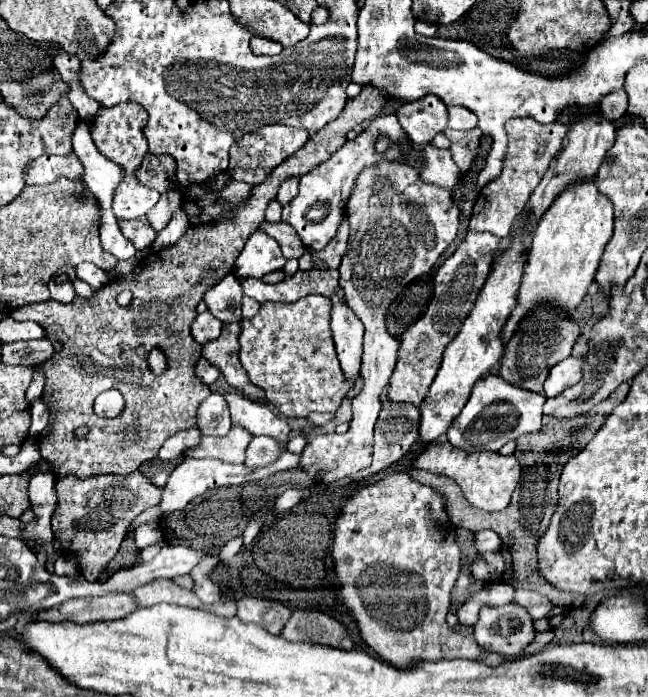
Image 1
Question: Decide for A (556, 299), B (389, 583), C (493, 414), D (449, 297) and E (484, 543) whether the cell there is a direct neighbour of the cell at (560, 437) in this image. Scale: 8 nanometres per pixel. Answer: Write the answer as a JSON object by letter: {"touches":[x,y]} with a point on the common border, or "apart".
{"A":"apart","B":{"touches":[437,493]},"C":{"touches":[532,431]},"D":"apart","E":{"touches":[493,531]}}

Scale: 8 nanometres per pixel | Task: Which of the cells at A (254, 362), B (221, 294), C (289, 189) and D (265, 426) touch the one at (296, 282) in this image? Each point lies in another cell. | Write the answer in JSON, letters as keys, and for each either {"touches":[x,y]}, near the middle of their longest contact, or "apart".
{"A":{"touches":[296,299]},"B":{"touches":[241,286]},"C":"apart","D":"apart"}

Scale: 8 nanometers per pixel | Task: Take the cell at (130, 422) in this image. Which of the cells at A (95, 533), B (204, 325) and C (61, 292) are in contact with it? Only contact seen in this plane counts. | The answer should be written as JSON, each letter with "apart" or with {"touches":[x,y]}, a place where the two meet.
{"A":{"touches":[97,474]},"B":{"touches":[191,331]},"C":{"touches":[61,302]}}

